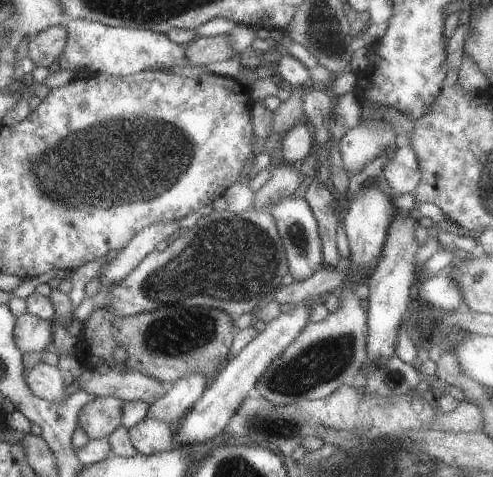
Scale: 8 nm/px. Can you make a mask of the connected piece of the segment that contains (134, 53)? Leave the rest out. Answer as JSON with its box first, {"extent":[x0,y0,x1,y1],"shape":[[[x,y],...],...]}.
{"extent":[56,21,184,77],"shape":[[[70,21],[64,25],[68,31],[66,47],[62,55],[56,59],[58,69],[66,71],[82,71],[86,69],[92,73],[106,73],[114,77],[136,75],[140,71],[158,69],[162,65],[184,65],[184,47],[174,45],[166,39],[166,35],[142,29],[116,29],[106,27],[102,23],[86,23],[86,21]]]}

